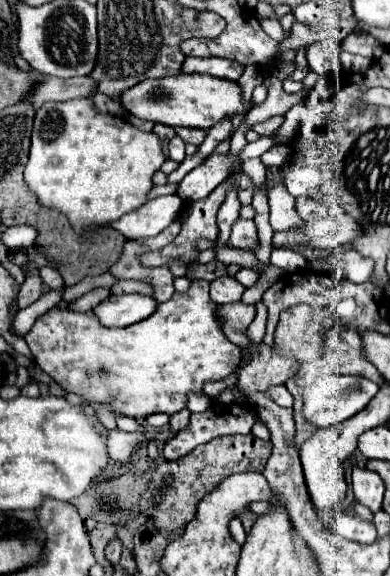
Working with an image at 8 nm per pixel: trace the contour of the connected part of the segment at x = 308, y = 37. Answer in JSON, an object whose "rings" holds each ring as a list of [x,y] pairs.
{"rings":[[[295,22],[297,26],[293,28],[293,38],[289,38],[289,42],[281,42],[281,50],[277,52],[277,56],[283,52],[283,50],[287,50],[287,48],[293,48],[293,50],[297,50],[297,48],[301,48],[303,44],[313,44],[313,42],[319,42],[321,40],[321,34],[319,32],[315,32],[315,30],[311,30],[309,26],[305,26],[305,24],[301,24],[301,22]]]}

